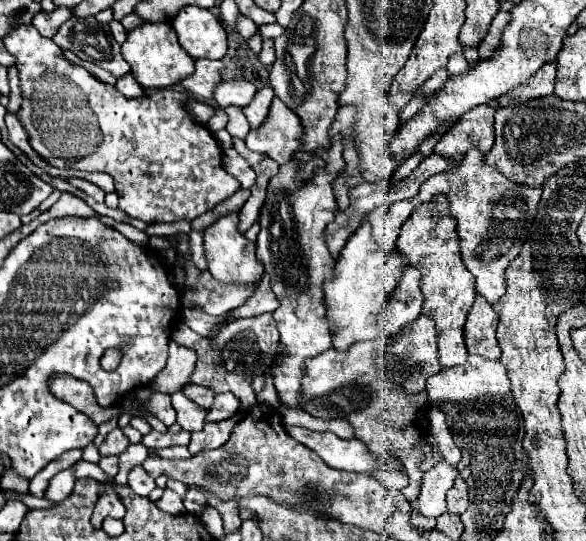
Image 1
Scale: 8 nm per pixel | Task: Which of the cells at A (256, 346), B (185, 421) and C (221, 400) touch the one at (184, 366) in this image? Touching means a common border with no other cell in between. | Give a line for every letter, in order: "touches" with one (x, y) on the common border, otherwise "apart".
A: touches (194, 350)
B: touches (181, 388)
C: apart

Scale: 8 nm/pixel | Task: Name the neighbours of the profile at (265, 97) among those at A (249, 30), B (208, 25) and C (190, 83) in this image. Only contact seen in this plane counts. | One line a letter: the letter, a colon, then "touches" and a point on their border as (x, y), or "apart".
A: apart
B: apart
C: apart

